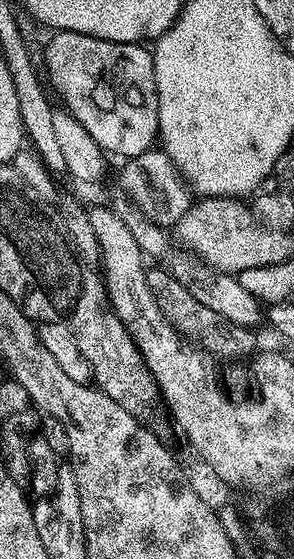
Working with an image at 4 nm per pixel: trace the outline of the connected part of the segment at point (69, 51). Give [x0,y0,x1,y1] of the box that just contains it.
[44,31,158,158]

